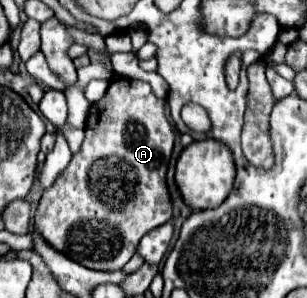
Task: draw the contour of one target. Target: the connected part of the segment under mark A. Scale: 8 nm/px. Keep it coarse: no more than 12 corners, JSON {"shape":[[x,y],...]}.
{"shape":[[148,82],[94,102],[34,230],[122,268],[172,220],[174,128]]}

